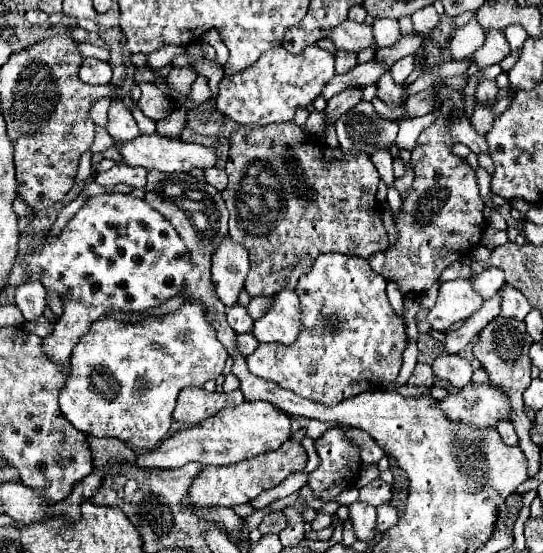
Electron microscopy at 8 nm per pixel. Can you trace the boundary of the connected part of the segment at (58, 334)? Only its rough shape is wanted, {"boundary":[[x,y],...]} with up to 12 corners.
{"boundary":[[76,300],[44,338],[46,354],[66,368],[78,340],[98,316]]}

